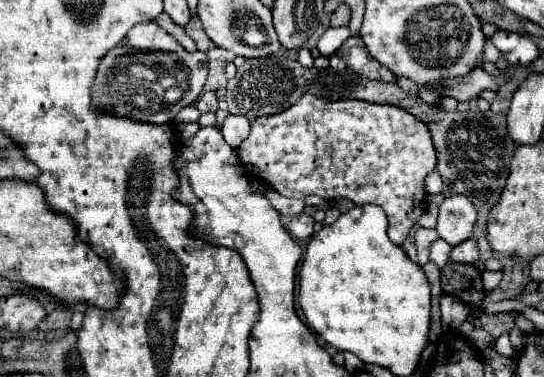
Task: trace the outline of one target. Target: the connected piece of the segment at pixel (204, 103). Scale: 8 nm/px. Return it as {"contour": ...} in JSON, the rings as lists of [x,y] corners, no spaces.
{"contour":[[[204,92],[200,96],[200,100],[196,102],[196,108],[200,112],[216,112],[218,110],[218,98],[216,98],[216,94],[214,92]]]}

